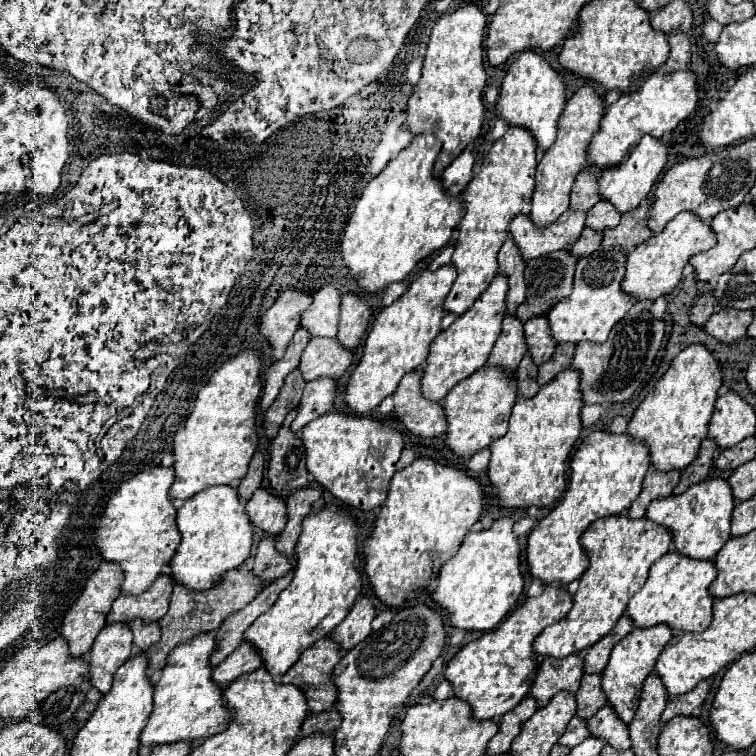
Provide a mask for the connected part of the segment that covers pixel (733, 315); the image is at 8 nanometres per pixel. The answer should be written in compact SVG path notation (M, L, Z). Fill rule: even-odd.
M722 309L718 313L714 313L708 323L704 325L704 329L714 335L716 339L722 339L722 341L736 341L740 337L746 335L746 329L748 325L752 323L754 319L754 311L748 309L748 311L734 311L734 309Z

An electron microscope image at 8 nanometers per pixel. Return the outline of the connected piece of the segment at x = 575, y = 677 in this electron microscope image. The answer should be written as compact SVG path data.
M572 653L564 659L544 657L544 661L536 671L536 683L532 685L530 695L536 697L538 707L544 707L562 689L576 693L582 675L584 675L584 659L580 653Z

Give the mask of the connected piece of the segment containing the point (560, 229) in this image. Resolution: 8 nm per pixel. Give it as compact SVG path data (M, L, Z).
M568 209L560 219L550 223L548 227L538 227L528 213L518 213L510 221L510 233L520 247L524 259L540 257L548 251L556 251L560 247L570 247L584 229L586 211Z

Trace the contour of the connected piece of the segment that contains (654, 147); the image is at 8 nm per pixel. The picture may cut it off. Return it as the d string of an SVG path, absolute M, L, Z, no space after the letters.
M644 135L642 141L632 149L630 159L626 163L620 163L616 167L608 167L602 173L600 197L604 197L610 203L614 203L620 213L636 209L640 205L640 201L644 201L650 195L652 185L656 183L658 175L662 173L666 161L668 161L668 143L664 143L660 137Z

